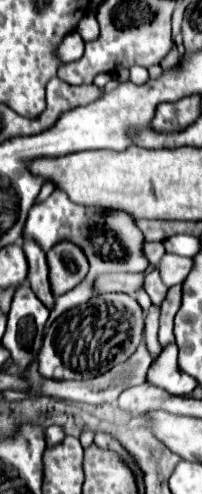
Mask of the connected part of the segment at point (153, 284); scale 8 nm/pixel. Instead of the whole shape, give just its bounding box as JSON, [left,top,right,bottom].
[144,268,168,304]

